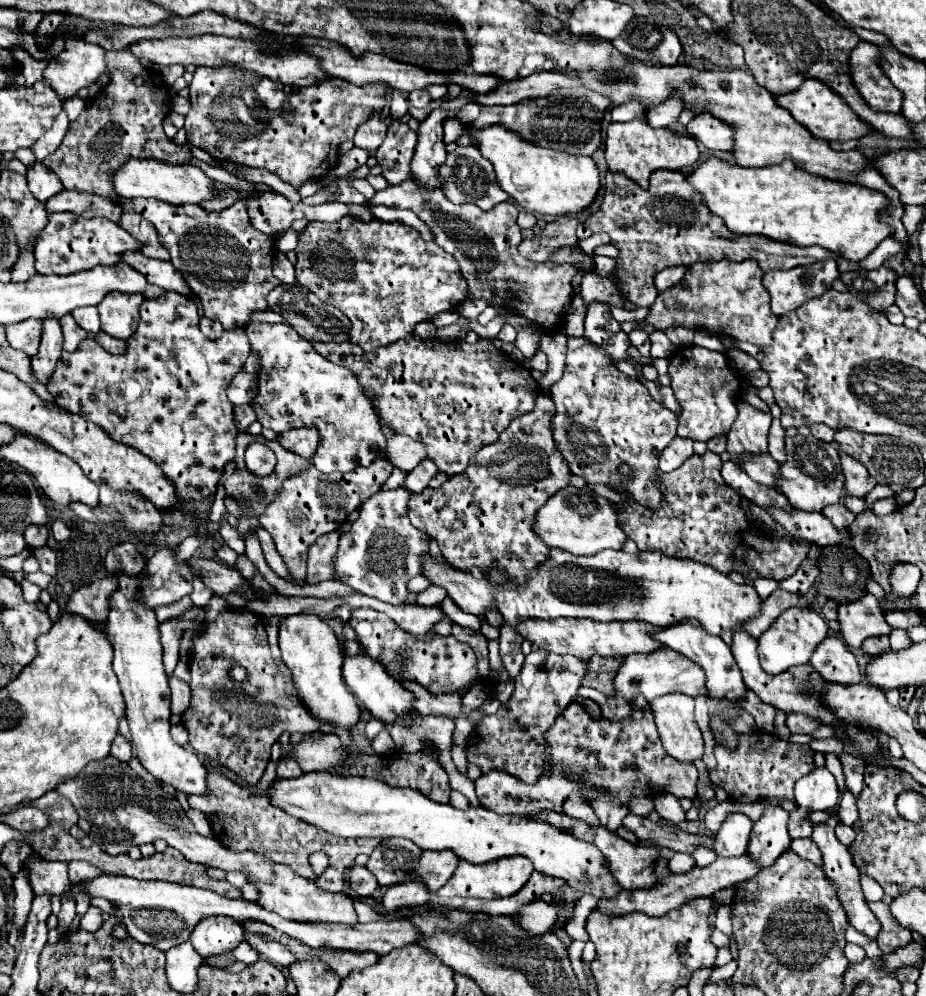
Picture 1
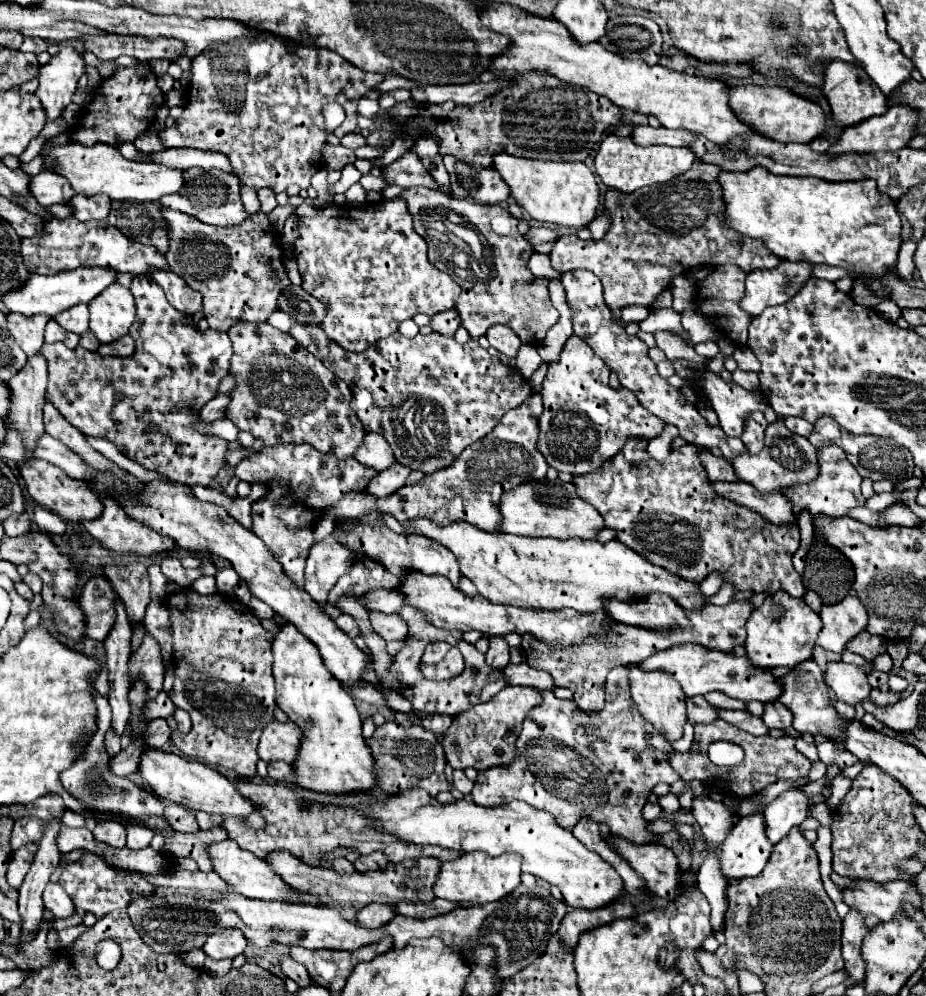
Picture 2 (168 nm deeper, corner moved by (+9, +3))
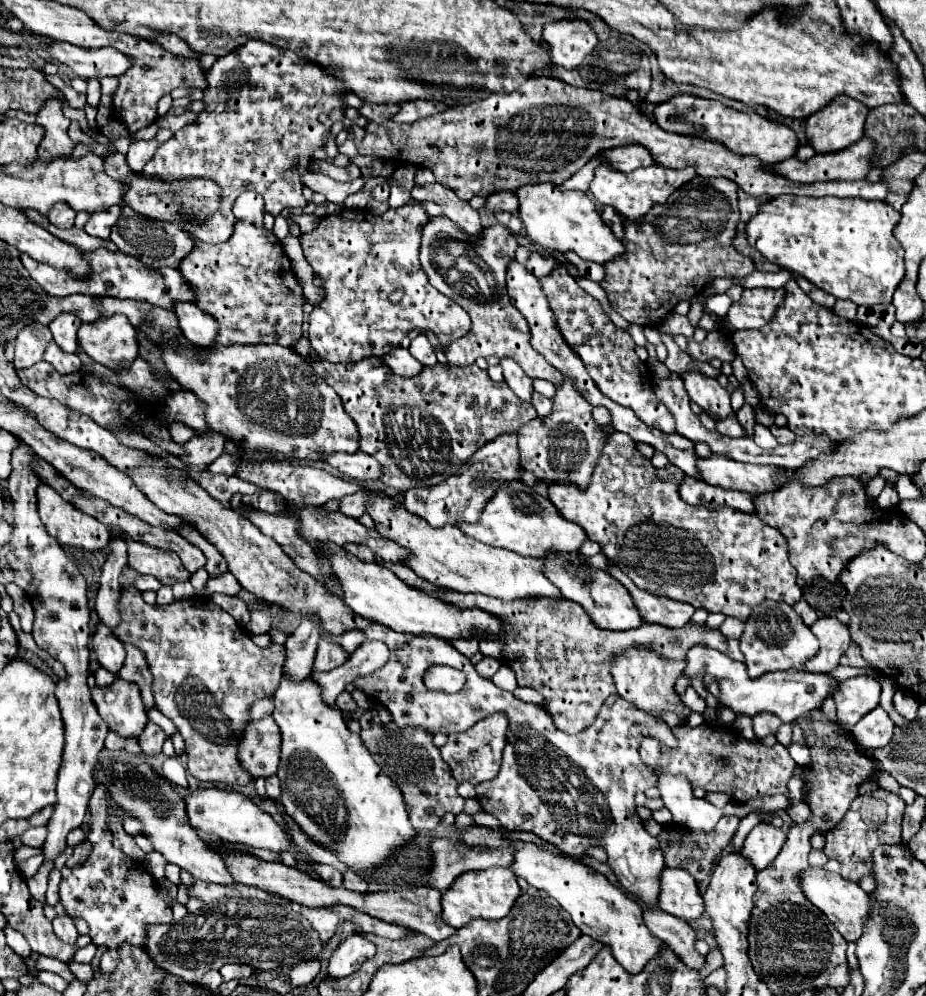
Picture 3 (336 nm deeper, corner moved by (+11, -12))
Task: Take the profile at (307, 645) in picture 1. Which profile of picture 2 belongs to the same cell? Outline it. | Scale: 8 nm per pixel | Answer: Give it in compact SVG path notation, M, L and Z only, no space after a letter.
M285 622L281 624L273 640L271 652L273 652L273 678L277 686L275 702L307 736L301 744L301 752L295 762L297 784L311 788L311 790L319 790L319 792L365 792L377 786L371 750L363 740L361 718L353 704L353 698L349 690L343 688L343 684L339 684L339 680L335 680L331 672L327 672L315 644L311 644L311 640L307 640L307 636L303 636L293 624Z

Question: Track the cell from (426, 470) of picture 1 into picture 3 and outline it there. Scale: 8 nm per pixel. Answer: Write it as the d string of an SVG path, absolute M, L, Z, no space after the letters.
M355 493L355 495L349 495L349 497L343 497L339 503L339 511L353 517L353 519L359 519L363 513L365 513L365 495L363 493Z

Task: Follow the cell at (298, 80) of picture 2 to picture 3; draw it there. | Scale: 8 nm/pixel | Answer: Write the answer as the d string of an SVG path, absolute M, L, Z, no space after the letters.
M247 41L245 45L237 47L237 49L231 51L229 55L219 57L217 63L209 69L207 79L209 79L209 87L203 91L203 93L205 93L203 101L207 103L205 111L199 113L199 119L197 119L193 125L183 127L181 131L175 133L173 139L169 139L169 141L165 141L165 143L159 145L159 149L157 149L155 155L153 155L153 159L145 165L143 177L149 177L149 179L153 179L153 181L165 181L165 183L169 183L169 181L183 181L183 179L193 179L193 177L213 179L213 181L221 187L221 207L219 207L219 211L215 211L209 219L205 219L205 221L199 223L199 225L185 223L183 229L185 229L187 233L191 233L193 237L197 237L199 241L205 241L205 243L223 243L223 241L227 241L227 239L231 237L231 233L233 233L233 221L235 221L235 217L233 217L233 213L231 213L231 205L233 205L233 201L235 201L243 191L249 191L249 189L251 189L251 191L257 191L257 193L263 197L263 201L265 201L265 213L271 213L273 217L277 217L277 215L279 215L283 209L287 209L287 207L305 207L305 205L307 205L305 197L301 195L301 187L303 187L303 185L301 185L299 177L311 169L311 161L313 161L313 159L311 159L311 153L321 147L323 135L331 129L331 125L333 125L335 121L343 121L345 113L343 113L343 101L341 101L339 93L343 93L345 87L343 87L341 79L329 75L329 73L327 73L325 69L321 69L319 65L309 63L309 61L305 61L305 59L293 55L293 51L285 51L285 49L273 47L273 45L263 43L263 41Z

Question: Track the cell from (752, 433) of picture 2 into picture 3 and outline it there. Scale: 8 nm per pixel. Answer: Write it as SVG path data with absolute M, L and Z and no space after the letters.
M729 415L729 419L717 421L717 431L727 435L727 437L745 437L745 431L739 425L739 421L735 419L735 415Z

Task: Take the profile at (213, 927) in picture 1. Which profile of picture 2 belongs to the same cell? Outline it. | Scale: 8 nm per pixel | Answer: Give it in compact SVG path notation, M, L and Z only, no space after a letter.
M221 928L219 932L213 932L207 936L207 942L203 944L203 952L211 958L235 958L237 954L245 952L247 940L241 930L237 928Z

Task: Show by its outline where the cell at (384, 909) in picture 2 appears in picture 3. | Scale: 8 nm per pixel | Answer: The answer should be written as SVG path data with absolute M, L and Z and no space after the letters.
M355 933L347 937L331 955L327 965L327 977L329 979L349 977L353 971L359 971L359 967L373 955L375 955L373 943Z

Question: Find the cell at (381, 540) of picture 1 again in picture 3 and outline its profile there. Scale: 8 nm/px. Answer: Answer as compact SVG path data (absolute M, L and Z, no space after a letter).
M305 615L301 625L285 641L285 667L283 673L295 681L307 679L311 675L315 647L319 643L321 625L313 615Z

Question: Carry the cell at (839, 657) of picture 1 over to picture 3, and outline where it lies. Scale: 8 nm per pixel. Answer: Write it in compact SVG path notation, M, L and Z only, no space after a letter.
M859 675L843 681L833 695L839 723L851 731L861 717L879 705L879 695L881 685L871 677Z

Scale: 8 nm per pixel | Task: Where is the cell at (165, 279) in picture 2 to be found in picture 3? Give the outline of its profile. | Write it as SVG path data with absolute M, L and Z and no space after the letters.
M177 303L175 315L179 317L183 335L191 343L201 345L201 347L209 347L215 343L215 337L219 331L217 321L209 313L201 311L195 303Z

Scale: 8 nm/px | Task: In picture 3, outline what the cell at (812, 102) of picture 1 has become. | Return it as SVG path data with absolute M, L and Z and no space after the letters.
M677 95L665 103L659 103L653 111L655 121L663 131L677 135L693 135L701 139L711 139L723 143L729 151L737 155L753 155L761 159L761 163L773 165L783 159L789 159L797 151L797 135L783 123L769 121L757 113L739 113L731 107L721 105L719 101L709 101L693 95Z

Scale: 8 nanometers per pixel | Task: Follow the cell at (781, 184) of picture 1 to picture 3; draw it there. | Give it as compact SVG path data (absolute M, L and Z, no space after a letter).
M781 195L759 207L759 213L747 223L747 239L765 259L809 279L813 285L835 295L837 299L849 299L857 305L889 305L893 291L905 275L903 249L893 237L893 229L899 219L899 211L889 207L885 201Z

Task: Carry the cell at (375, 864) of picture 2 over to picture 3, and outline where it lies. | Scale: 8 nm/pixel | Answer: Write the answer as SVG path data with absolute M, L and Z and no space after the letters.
M345 871L343 873L343 887L349 891L357 891L357 893L367 893L367 881L357 875L355 871Z

